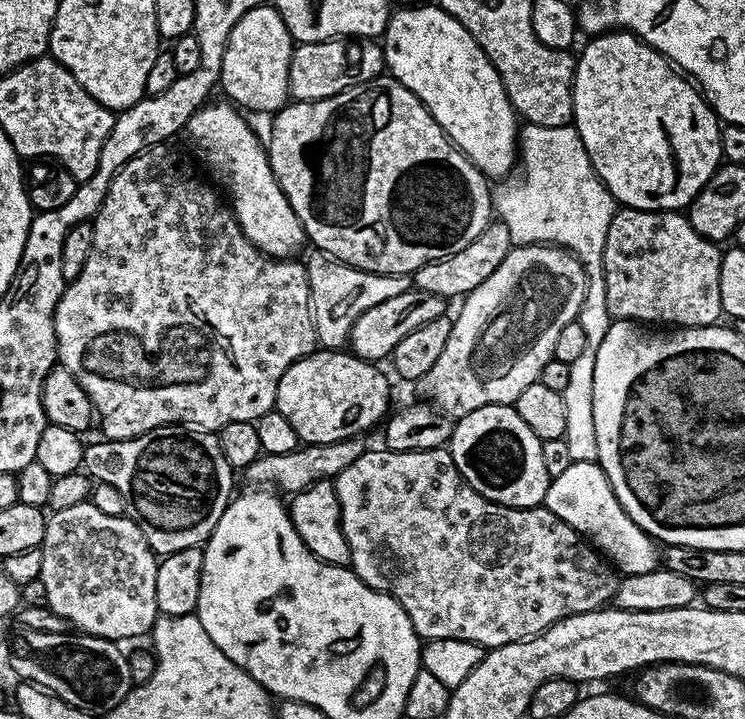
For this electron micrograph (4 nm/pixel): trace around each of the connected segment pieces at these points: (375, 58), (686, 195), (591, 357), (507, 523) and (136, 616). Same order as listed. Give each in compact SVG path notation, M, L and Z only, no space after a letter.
M337 38L297 43L290 58L290 82L288 90L293 101L325 100L334 94L342 94L348 88L370 82L385 71L383 47L372 38Z
M613 30L601 32L600 35L591 37L576 56L576 71L572 73L572 119L574 127L581 136L582 144L586 148L593 169L608 188L615 200L626 208L641 208L647 212L670 212L673 210L687 209L705 186L708 180L716 173L722 163L720 154L720 129L721 121L713 112L708 101L704 99L699 87L691 79L685 78L674 67L672 61L663 56L657 48L651 48L645 40L639 40L633 32Z
M606 278L596 280L596 292L592 292L592 296L589 294L586 296L588 304L582 302L578 317L582 331L586 334L586 350L582 350L582 355L570 364L570 382L564 391L566 402L564 441L574 462L595 461L598 454L598 434L594 434L594 362L598 346L602 346L602 338L606 338L606 330L610 330L614 322L606 306Z
M379 447L373 452L372 449L364 451L362 458L346 466L346 470L342 470L334 478L342 518L342 534L346 538L346 546L350 546L352 559L350 567L357 578L366 582L366 586L393 596L402 606L402 610L406 610L421 641L458 638L479 644L485 650L506 646L510 642L529 640L531 636L545 632L550 625L558 623L567 616L605 607L615 597L618 583L617 569L585 537L570 526L566 526L566 522L562 522L562 518L555 516L548 508L543 506L511 508L495 504L494 501L478 494L478 490L474 490L462 478L458 466L454 466L454 458L447 447L431 448L425 452L394 452L387 447Z
M88 500L76 506L68 506L65 510L52 512L48 516L46 534L43 535L40 549L43 554L40 580L44 584L46 595L48 595L48 607L53 613L68 621L73 629L85 635L101 637L103 640L113 642L125 642L124 640L128 638L136 638L142 635L145 637L151 631L156 622L156 617L159 616L157 610L157 566L159 561L155 552L149 546L146 536L142 534L141 528L132 521L131 517L105 514Z

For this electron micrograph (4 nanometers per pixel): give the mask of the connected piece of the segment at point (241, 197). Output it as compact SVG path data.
M209 102L190 118L186 136L196 147L195 159L202 168L204 163L203 171L226 193L236 221L258 250L277 258L295 257L296 251L306 244L304 227L298 214L294 214L286 194L282 194L278 178L274 178L265 141L256 137L255 130L244 121L245 113L239 107L223 103Z

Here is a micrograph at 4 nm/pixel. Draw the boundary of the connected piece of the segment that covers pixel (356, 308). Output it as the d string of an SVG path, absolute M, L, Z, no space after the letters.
M316 250L306 260L308 269L308 291L312 297L312 320L316 324L317 341L325 349L336 350L347 345L348 335L354 322L370 306L378 306L378 302L386 302L386 298L394 298L394 294L409 291L408 276L379 276L376 272L364 272L361 268L352 268L341 260L334 260Z

